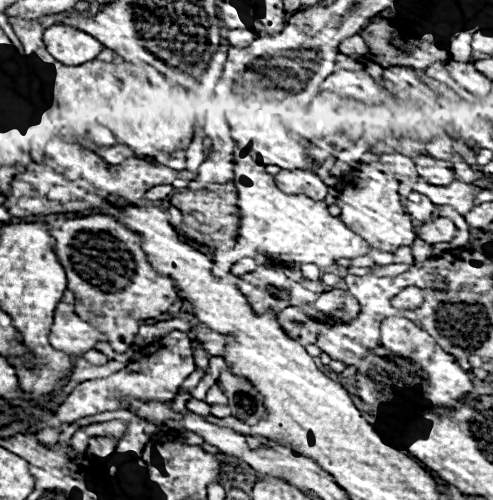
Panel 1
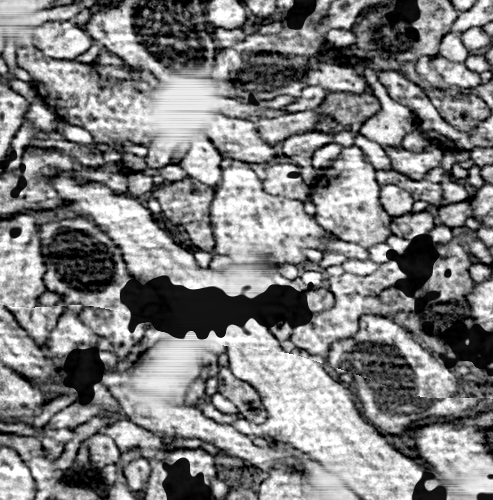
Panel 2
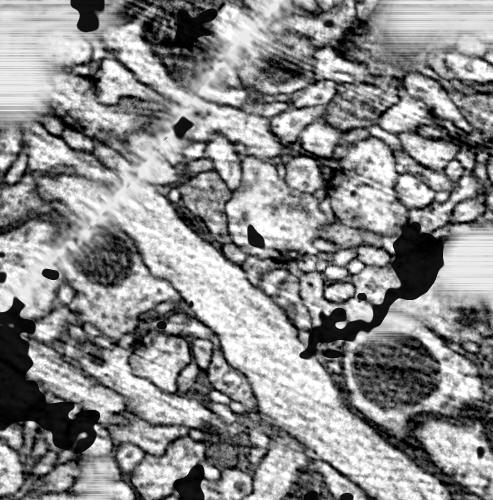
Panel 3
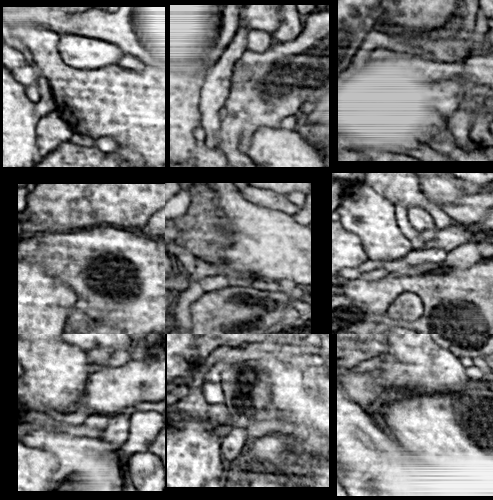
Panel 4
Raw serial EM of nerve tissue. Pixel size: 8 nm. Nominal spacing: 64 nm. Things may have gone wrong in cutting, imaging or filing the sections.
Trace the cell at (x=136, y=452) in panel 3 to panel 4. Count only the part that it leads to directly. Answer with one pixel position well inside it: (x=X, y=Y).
(x=147, y=471)

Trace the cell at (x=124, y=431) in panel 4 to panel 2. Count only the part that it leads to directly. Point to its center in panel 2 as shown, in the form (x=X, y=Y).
(x=102, y=449)

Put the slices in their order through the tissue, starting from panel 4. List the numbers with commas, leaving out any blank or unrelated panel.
4, 1, 2, 3

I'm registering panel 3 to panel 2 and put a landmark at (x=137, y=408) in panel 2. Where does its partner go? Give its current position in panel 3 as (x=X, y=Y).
(x=131, y=398)

